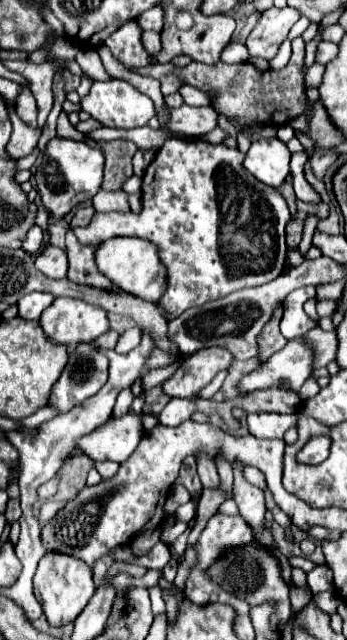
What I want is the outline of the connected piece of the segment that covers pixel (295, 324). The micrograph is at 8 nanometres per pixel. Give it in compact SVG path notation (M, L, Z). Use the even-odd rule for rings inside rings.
M301 287L301 289L287 295L285 313L281 319L281 335L285 339L299 337L317 325L313 319L309 319L303 313L303 303L311 297L315 297L315 287Z

